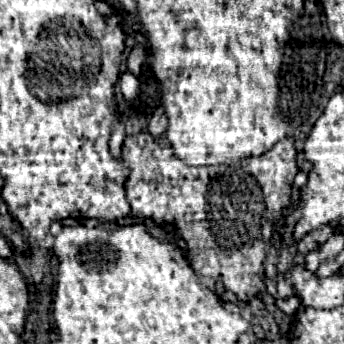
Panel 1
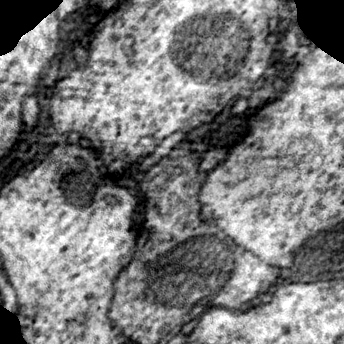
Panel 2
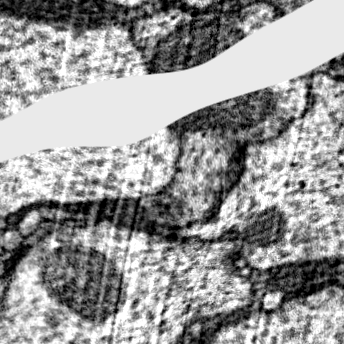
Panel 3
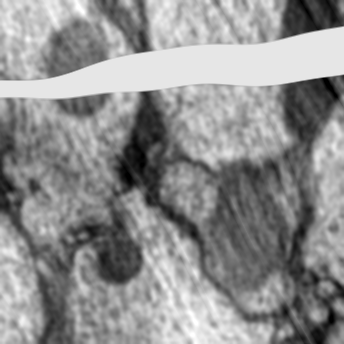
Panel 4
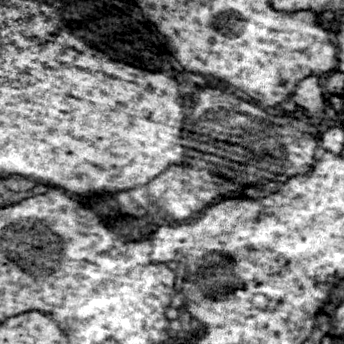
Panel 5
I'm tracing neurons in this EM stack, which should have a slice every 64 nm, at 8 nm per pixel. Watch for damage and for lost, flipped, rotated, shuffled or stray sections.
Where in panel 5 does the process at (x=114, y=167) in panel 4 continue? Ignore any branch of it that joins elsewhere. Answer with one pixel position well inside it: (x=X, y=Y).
(x=51, y=254)

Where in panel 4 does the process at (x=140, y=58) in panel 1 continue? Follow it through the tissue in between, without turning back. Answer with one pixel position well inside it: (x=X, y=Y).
(x=134, y=15)

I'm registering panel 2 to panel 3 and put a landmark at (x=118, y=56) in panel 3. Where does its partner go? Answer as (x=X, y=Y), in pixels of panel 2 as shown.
(x=259, y=233)

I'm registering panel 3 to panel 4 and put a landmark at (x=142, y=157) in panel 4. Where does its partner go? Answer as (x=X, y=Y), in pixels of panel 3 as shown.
(x=164, y=227)

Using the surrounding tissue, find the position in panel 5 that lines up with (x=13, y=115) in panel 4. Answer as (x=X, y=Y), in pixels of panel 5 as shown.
(x=44, y=323)

